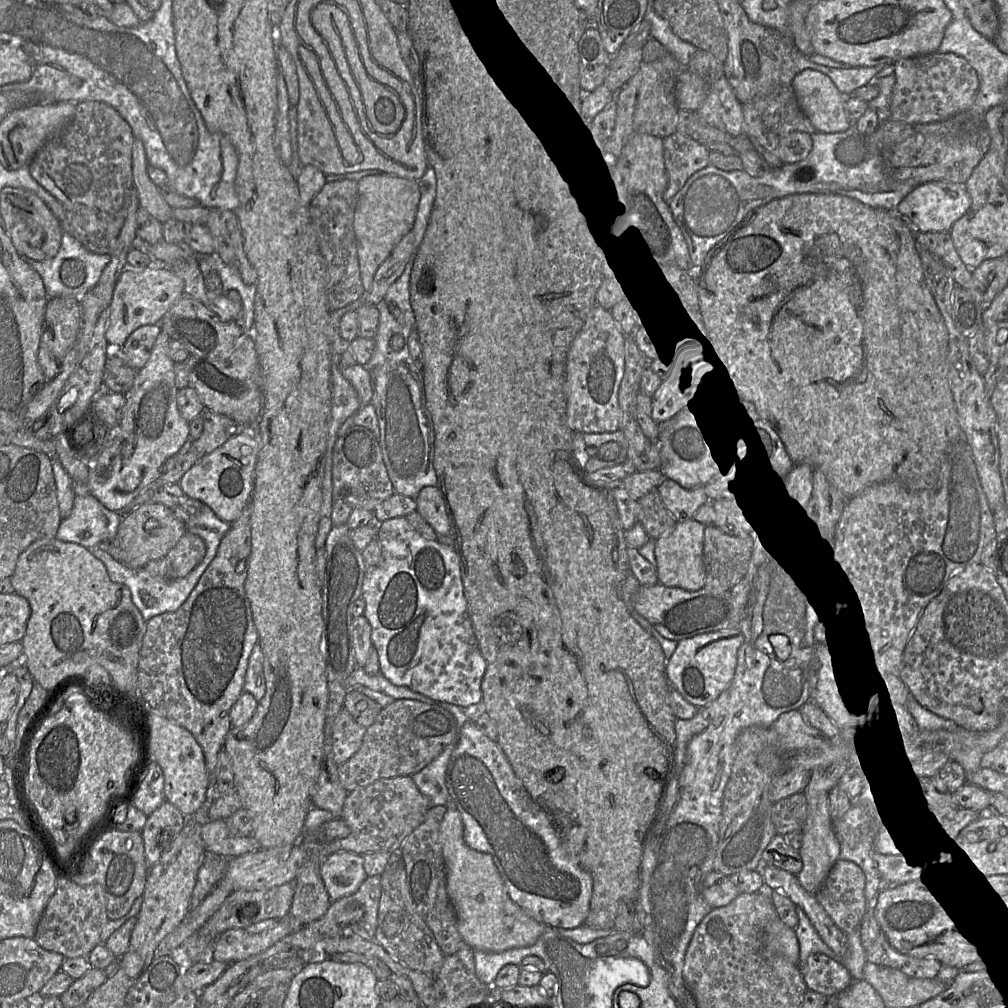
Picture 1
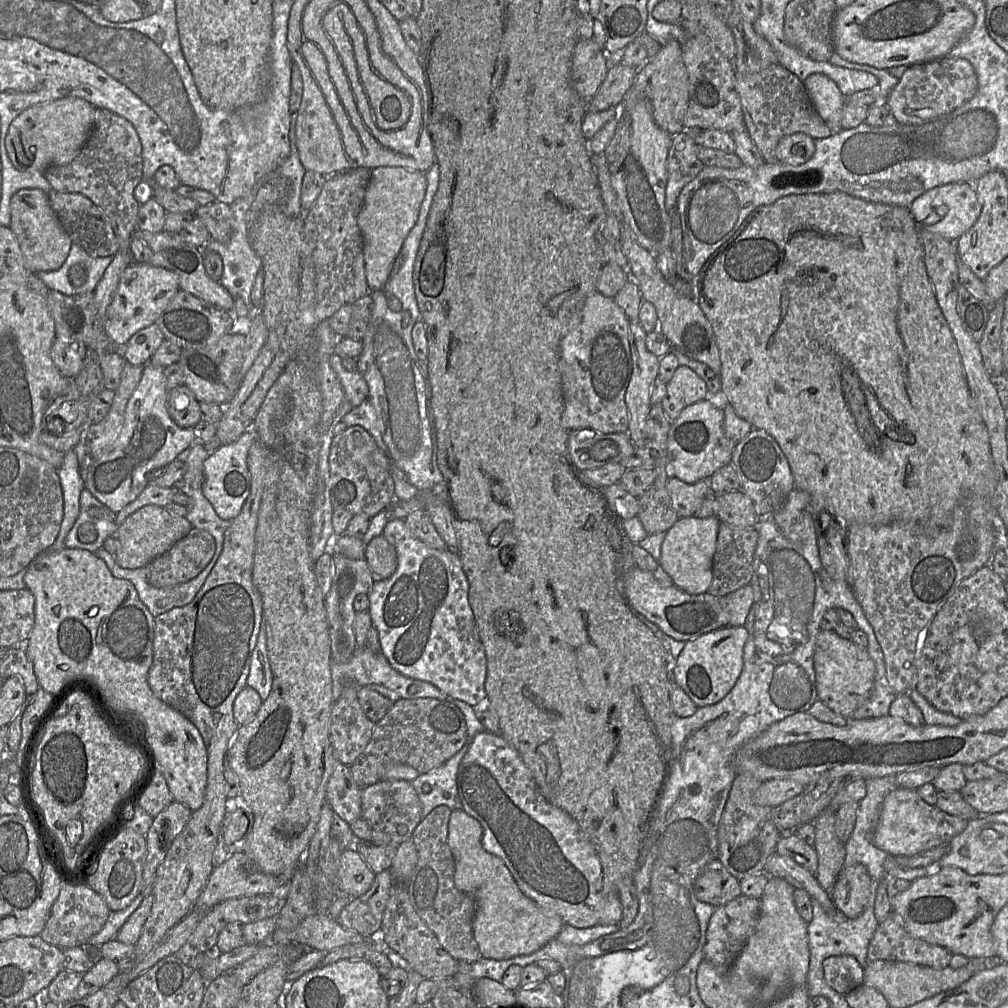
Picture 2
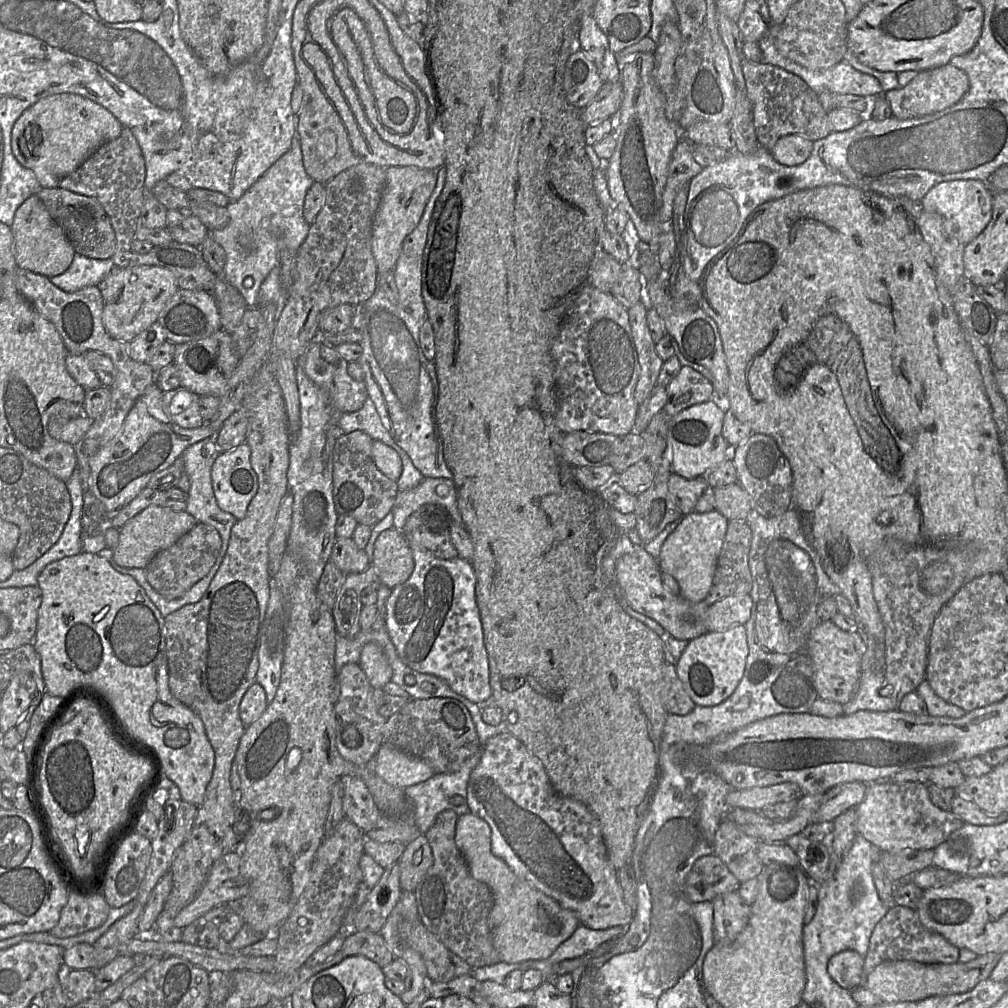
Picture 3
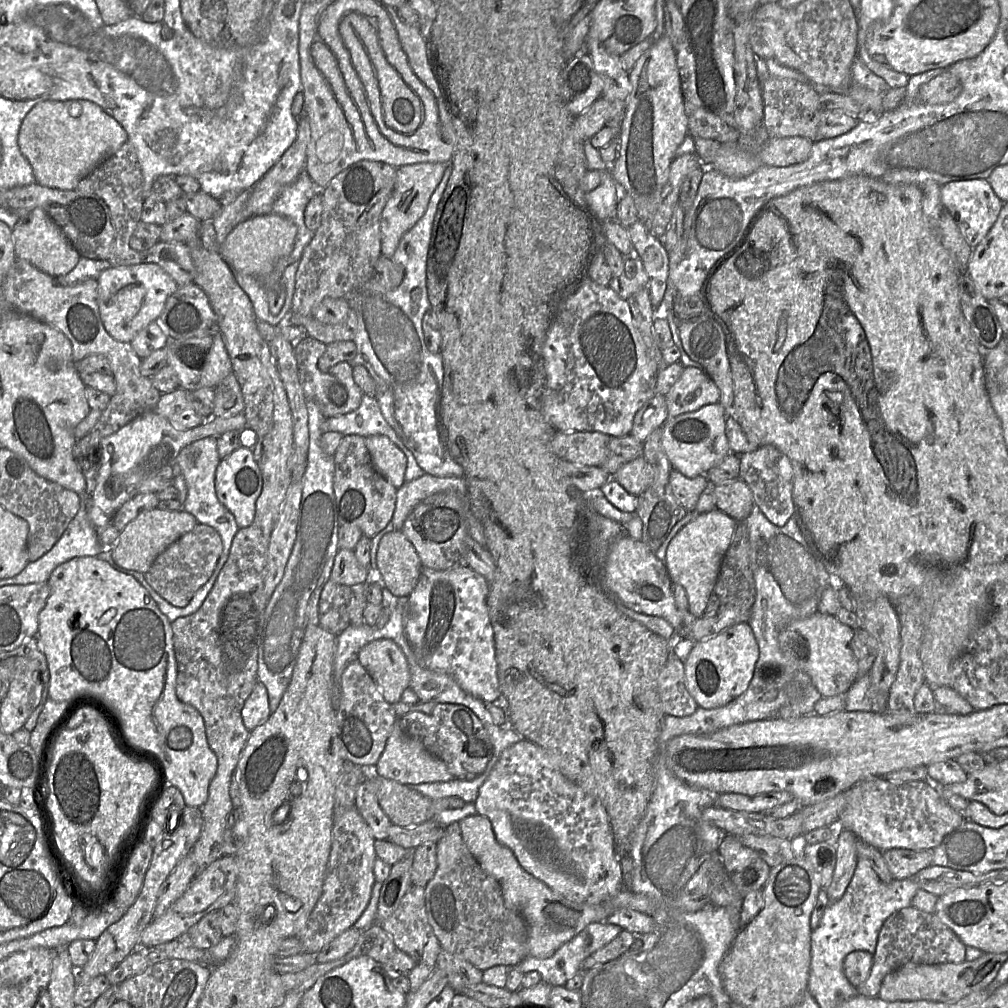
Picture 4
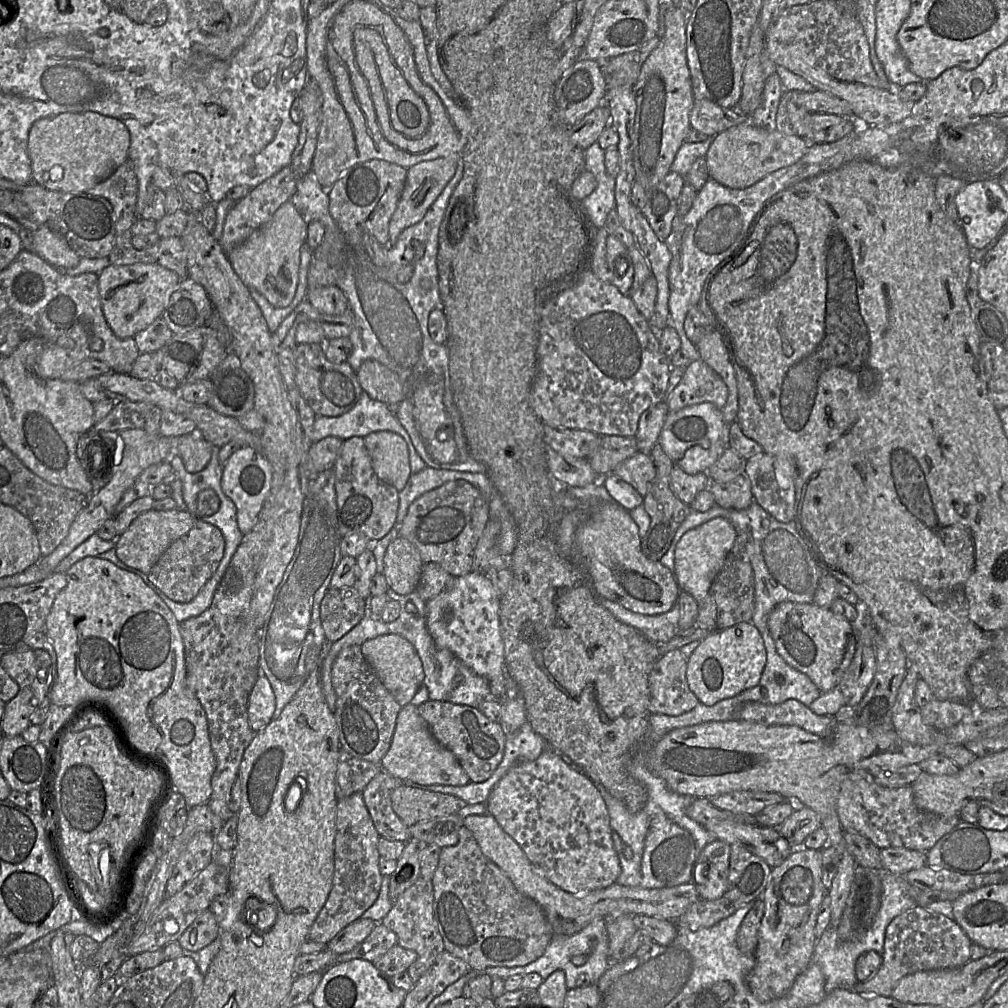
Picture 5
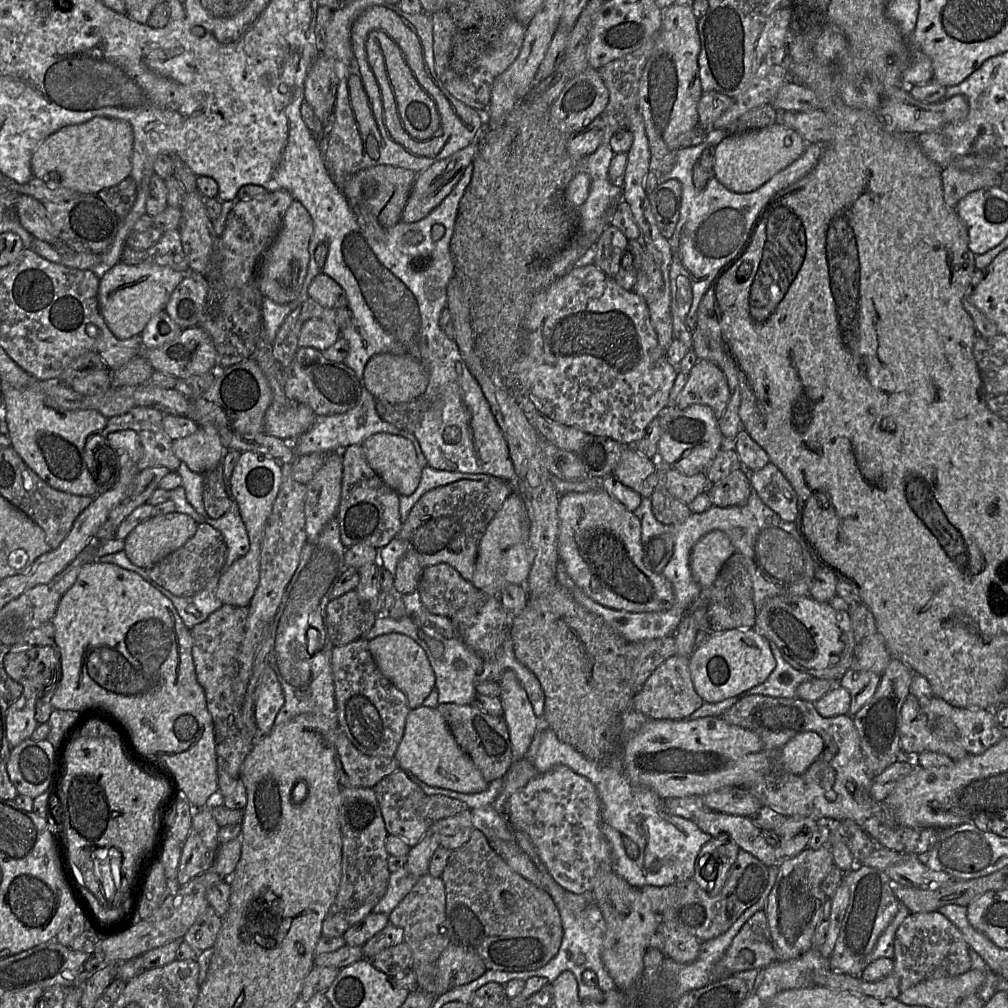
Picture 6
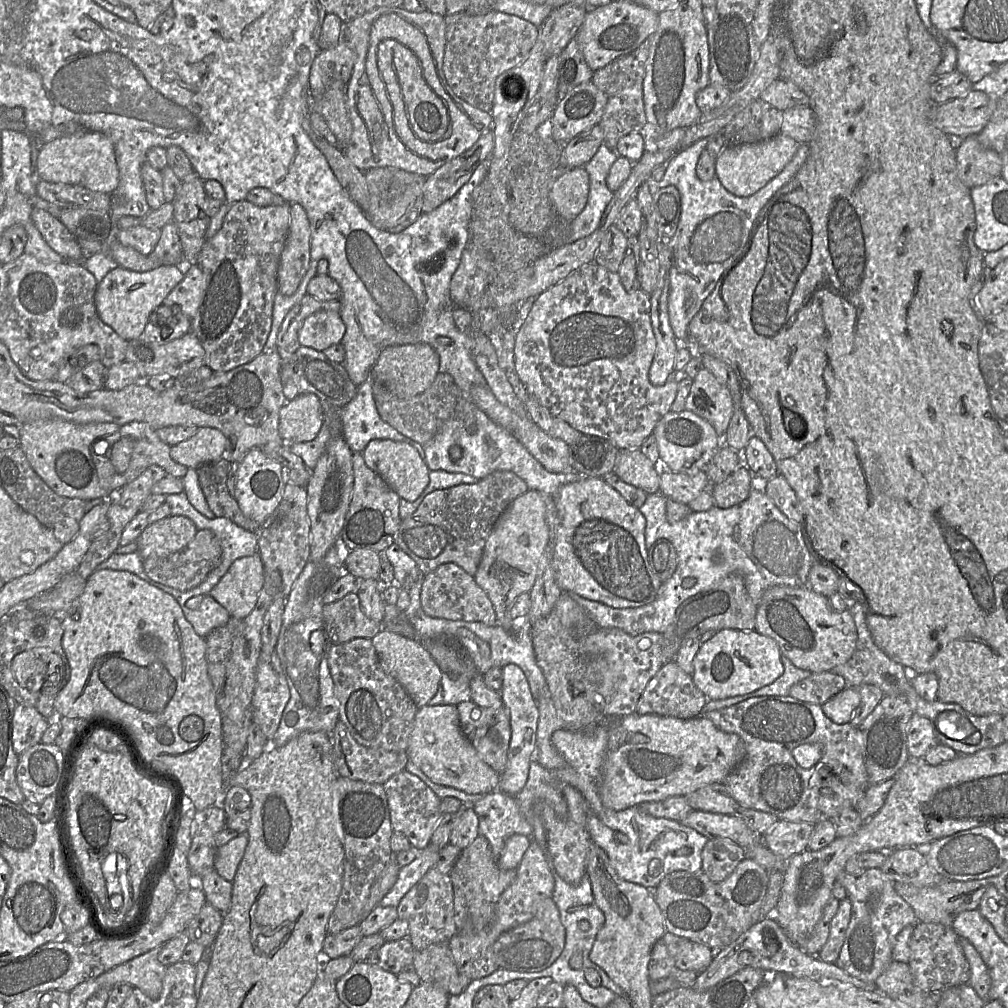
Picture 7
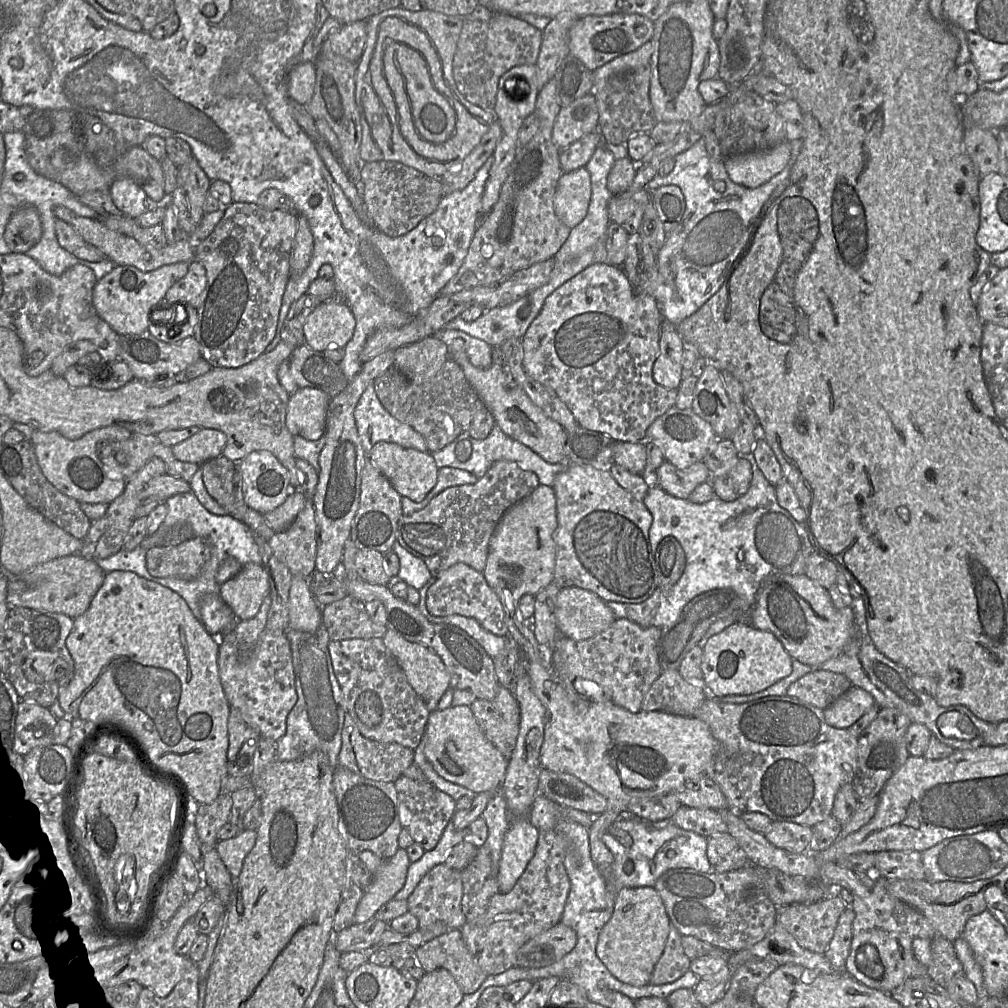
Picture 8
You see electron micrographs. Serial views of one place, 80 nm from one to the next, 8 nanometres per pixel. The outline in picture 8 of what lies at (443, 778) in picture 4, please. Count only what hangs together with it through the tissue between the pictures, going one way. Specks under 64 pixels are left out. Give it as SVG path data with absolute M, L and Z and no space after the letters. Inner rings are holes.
M469 706L430 711L421 741L425 758L445 780L475 793L500 790L509 761L486 738Z

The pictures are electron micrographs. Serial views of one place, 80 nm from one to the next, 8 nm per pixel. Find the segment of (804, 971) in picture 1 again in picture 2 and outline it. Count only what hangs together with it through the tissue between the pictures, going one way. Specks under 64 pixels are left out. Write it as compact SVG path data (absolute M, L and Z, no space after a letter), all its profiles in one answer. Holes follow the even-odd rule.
M850 955L826 958L823 961L823 971L826 983L843 995L864 982L864 967Z

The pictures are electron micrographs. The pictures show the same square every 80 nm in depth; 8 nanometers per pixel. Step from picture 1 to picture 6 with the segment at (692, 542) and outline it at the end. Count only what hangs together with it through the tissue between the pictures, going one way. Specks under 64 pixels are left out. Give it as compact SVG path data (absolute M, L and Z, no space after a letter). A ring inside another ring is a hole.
M713 530L704 535L694 545L690 556L694 580L702 589L712 586L734 553L735 548L725 532Z

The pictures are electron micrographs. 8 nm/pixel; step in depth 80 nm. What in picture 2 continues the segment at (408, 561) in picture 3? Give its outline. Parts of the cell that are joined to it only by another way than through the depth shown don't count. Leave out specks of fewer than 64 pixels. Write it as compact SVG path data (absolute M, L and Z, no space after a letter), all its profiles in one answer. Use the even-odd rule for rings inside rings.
M382 535L375 537L366 545L364 559L376 580L384 580L391 577L398 564L394 546Z

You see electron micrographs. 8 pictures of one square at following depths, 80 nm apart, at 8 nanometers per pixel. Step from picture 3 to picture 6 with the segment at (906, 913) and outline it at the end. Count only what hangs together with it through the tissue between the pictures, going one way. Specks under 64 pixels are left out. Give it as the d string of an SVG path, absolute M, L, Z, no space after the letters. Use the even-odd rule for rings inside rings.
M910 913L896 930L894 939L894 956L892 959L894 962L894 968L886 978L875 982L868 982L862 980L860 977L831 971L826 976L825 984L821 984L821 986L836 990L857 992L876 998L898 998L904 990L906 991L920 982L943 977L955 977L972 969L969 950L970 947L960 930L941 913Z

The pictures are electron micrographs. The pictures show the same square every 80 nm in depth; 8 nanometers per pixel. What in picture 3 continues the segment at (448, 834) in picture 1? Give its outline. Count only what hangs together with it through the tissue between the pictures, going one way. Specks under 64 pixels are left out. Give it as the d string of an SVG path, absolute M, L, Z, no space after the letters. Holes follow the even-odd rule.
M475 815L458 817L455 844L466 860L472 877L485 883L493 896L489 926L499 961L509 964L548 958L580 925L575 912L563 908L527 881L519 878L509 866L491 852L491 829Z

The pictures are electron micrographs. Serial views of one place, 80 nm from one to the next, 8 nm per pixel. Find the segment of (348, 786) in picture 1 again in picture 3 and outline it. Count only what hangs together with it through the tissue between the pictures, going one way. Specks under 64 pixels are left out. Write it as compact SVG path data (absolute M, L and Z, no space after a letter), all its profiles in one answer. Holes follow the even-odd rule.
M450 698L408 700L397 713L387 719L384 727L383 745L389 745L422 760L436 774L459 771L463 763L480 752L482 747L469 711L460 701Z

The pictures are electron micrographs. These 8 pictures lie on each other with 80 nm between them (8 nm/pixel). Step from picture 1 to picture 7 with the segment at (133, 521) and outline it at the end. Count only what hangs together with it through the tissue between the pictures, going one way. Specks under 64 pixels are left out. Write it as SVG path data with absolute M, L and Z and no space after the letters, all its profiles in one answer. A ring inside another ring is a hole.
M170 515L149 524L143 530L136 540L137 552L143 560L167 557L185 547L197 530L189 518Z

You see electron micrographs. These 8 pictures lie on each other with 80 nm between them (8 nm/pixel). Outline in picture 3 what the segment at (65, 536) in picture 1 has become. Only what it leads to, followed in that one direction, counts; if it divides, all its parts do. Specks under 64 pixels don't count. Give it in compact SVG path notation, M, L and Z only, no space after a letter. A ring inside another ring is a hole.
M89 488L85 489L80 535L82 550L97 554L105 548L104 534L110 527L112 527L111 519L106 516L104 505Z

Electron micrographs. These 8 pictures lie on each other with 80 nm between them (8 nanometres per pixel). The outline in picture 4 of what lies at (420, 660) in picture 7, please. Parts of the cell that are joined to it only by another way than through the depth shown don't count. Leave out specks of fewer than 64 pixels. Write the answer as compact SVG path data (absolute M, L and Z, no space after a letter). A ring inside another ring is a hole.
M376 639L367 643L360 649L357 660L371 675L389 704L401 701L404 690L410 686L411 673L405 654L393 640Z

